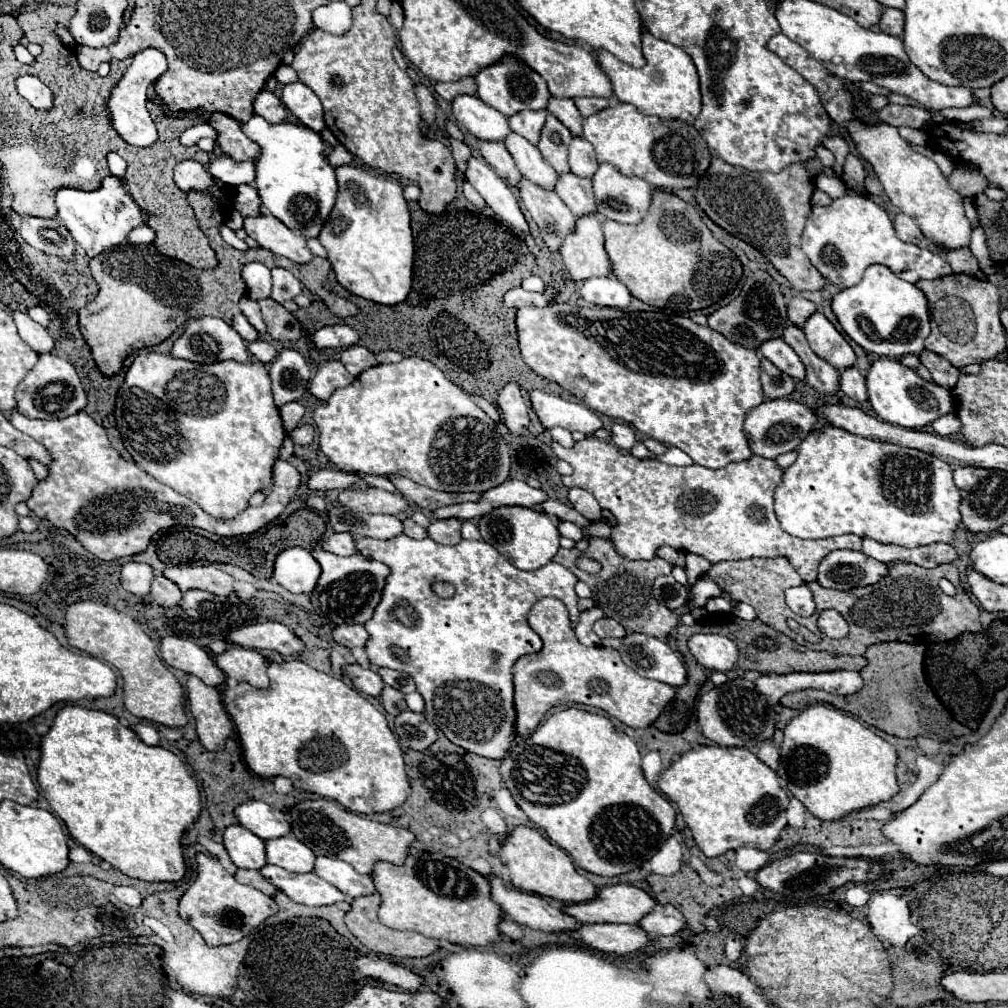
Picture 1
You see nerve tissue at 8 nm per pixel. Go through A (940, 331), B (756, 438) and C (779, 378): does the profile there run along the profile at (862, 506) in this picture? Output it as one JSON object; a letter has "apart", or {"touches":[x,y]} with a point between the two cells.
{"A":"apart","B":{"touches":[806,436]},"C":"apart"}

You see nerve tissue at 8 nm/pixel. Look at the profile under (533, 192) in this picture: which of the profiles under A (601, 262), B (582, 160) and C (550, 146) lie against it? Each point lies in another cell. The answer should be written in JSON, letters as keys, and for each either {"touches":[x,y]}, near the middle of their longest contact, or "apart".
{"A":{"touches":[568,235]},"B":"apart","C":"apart"}

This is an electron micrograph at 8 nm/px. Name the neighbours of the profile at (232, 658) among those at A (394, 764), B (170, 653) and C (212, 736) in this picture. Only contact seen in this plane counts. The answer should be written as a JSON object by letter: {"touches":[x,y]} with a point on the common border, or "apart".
{"A":{"touches":[257,686]},"B":{"touches":[218,667]},"C":"apart"}

